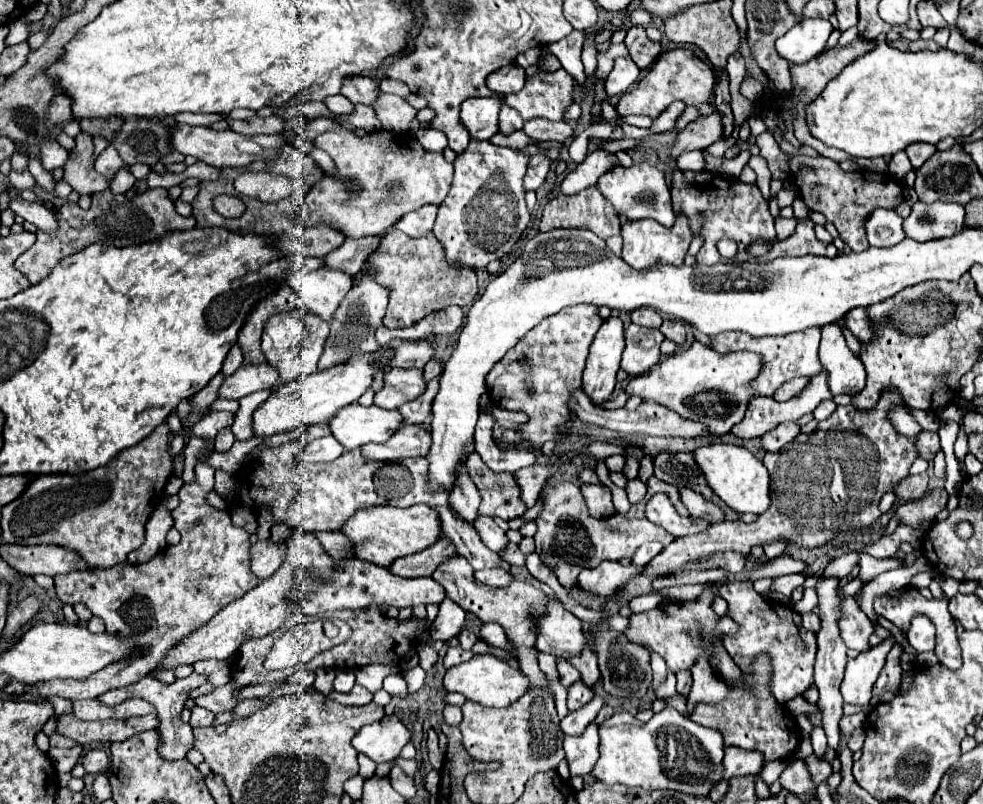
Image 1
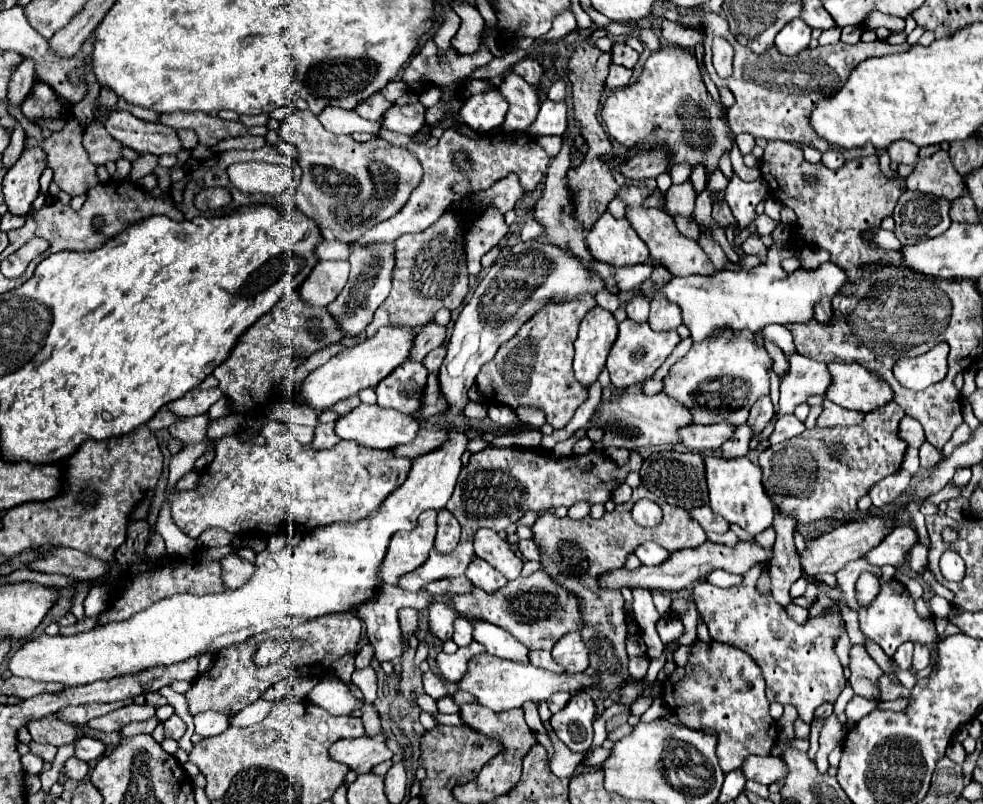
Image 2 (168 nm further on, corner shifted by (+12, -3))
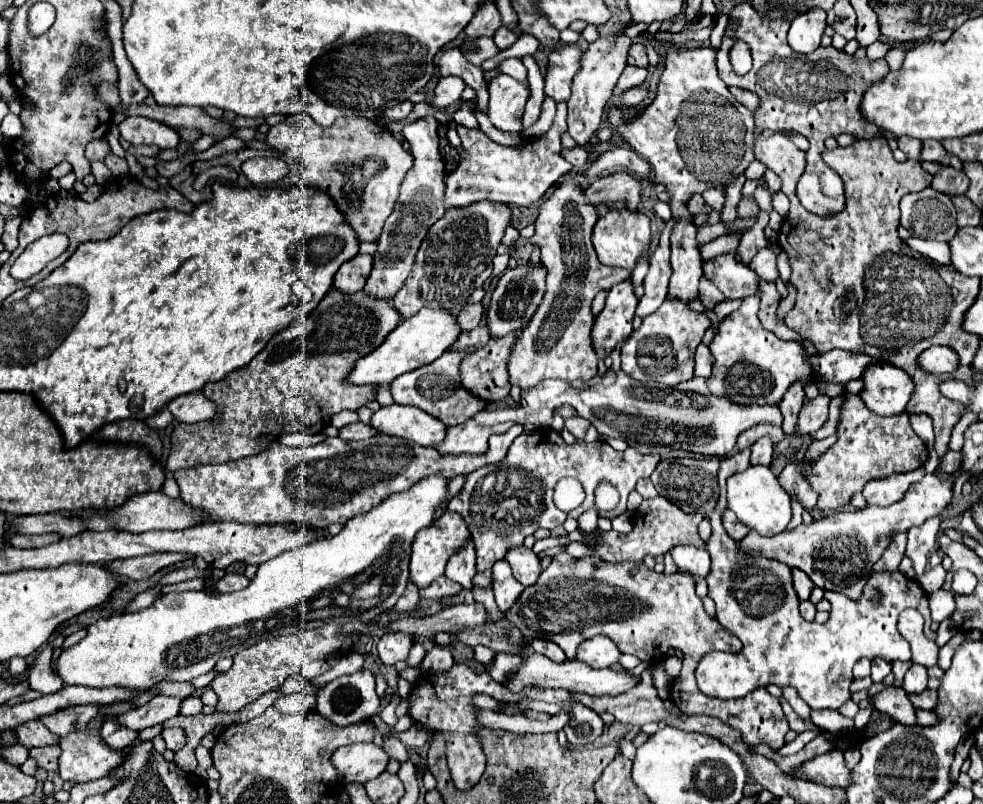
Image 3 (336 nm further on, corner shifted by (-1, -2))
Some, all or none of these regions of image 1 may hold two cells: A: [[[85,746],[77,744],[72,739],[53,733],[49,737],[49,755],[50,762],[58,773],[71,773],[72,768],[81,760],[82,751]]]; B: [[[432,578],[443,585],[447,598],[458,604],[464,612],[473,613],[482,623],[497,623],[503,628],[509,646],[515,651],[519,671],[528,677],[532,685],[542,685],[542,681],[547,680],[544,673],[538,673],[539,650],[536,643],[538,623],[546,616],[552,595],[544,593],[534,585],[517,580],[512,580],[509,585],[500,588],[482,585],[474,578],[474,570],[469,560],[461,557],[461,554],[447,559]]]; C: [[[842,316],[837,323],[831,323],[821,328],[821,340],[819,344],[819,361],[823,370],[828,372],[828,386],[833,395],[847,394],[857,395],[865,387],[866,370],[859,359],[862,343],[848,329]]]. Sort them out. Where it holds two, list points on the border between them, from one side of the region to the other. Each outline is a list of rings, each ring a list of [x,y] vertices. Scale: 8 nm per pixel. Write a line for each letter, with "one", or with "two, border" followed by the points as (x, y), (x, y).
A: two, border (76, 743), (69, 748), (55, 746), (49, 748)
B: one
C: two, border (837, 323), (845, 344), (858, 358)

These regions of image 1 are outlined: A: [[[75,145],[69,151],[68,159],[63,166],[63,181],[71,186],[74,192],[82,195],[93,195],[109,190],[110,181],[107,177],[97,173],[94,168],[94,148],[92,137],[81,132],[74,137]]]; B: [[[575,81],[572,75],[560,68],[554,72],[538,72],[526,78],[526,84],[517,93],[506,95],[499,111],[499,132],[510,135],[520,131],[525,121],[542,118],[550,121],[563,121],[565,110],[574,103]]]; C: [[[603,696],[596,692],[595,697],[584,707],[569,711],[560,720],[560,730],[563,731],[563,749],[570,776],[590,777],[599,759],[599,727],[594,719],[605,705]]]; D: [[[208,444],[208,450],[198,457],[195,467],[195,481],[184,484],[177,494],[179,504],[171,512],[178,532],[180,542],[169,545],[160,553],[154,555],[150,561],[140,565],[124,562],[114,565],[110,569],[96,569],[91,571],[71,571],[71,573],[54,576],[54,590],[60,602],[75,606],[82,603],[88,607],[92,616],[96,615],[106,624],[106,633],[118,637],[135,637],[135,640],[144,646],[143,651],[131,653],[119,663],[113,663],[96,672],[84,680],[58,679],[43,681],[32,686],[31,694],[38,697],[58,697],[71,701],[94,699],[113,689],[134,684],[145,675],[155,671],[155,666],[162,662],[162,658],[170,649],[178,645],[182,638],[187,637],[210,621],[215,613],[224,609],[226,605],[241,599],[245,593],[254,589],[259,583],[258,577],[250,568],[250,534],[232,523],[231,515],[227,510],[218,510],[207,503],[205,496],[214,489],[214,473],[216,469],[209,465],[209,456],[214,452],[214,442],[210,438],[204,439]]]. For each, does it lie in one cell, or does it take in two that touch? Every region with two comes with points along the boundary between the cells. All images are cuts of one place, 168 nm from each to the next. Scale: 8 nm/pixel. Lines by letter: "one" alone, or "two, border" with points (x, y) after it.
A: one
B: two, border (503, 104), (511, 106), (519, 114), (523, 122)
C: two, border (593, 722), (581, 734), (563, 734)
D: one

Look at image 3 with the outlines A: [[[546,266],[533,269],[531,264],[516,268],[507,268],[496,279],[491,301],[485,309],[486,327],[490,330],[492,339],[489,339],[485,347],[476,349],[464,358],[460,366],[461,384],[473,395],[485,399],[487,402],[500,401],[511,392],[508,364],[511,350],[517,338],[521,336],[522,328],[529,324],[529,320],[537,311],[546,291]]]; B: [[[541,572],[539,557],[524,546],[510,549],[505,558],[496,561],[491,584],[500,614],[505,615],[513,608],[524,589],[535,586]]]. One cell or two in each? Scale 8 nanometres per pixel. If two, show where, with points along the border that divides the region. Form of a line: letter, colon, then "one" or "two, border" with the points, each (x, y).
A: two, border (521, 328), (506, 334), (492, 338)
B: two, border (503, 558), (507, 561), (512, 575), (525, 588)

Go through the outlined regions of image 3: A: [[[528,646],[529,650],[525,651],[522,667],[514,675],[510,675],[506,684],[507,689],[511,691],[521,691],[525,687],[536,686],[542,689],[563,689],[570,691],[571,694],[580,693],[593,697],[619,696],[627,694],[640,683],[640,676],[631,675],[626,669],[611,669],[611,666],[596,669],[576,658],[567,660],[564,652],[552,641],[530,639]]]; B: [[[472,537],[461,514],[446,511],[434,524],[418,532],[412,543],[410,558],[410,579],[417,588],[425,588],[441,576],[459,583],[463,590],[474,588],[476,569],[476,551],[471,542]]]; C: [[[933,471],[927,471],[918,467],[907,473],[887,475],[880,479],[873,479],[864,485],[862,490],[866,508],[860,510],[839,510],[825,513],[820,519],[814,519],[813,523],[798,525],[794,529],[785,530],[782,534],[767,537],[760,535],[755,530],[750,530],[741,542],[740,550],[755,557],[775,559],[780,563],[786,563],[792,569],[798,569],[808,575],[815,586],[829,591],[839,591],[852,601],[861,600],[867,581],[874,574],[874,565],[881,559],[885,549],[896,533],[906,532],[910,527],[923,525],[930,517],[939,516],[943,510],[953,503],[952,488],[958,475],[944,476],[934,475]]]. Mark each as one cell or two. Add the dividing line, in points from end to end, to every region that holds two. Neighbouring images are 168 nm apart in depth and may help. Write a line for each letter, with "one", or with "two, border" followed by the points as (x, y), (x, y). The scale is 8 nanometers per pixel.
A: two, border (528, 650), (543, 654), (559, 662), (566, 660)
B: two, border (470, 541), (446, 563), (444, 575)
C: two, border (925, 469), (922, 477), (895, 502), (886, 506), (866, 506)

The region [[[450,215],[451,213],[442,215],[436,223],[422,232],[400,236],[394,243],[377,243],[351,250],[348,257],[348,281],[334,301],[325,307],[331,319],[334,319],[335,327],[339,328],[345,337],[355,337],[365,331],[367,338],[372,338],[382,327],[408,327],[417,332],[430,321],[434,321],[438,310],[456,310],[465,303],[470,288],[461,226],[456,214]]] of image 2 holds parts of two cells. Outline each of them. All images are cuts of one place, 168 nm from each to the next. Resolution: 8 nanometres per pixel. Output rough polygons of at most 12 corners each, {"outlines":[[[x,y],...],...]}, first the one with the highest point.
{"outlines":[[[461,226],[393,243],[391,290],[365,328],[417,332],[470,288]],[[393,243],[357,247],[325,307],[345,337],[372,322],[391,290]]]}

